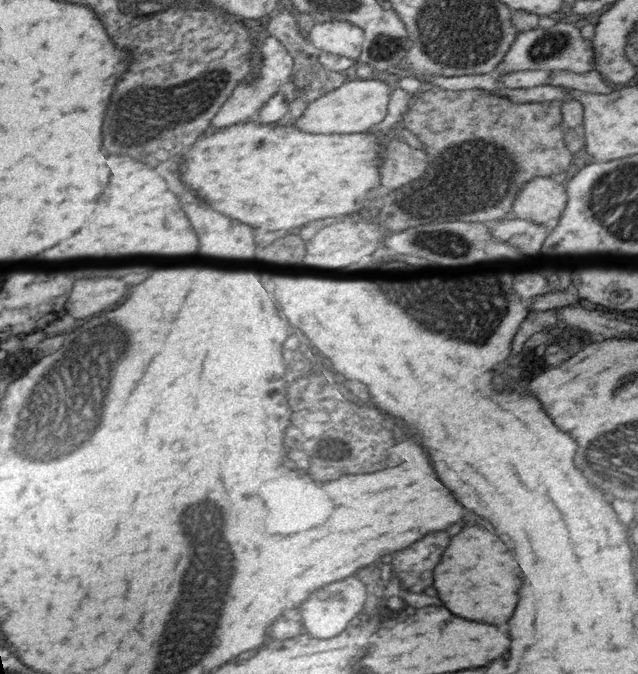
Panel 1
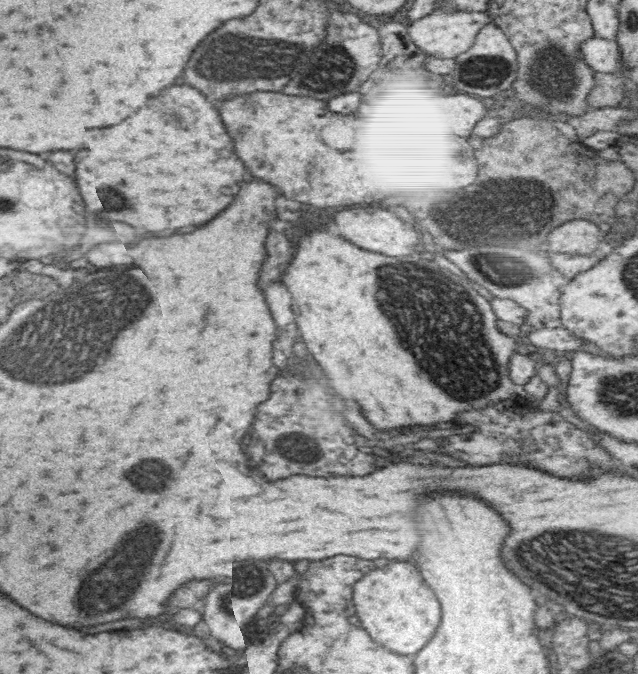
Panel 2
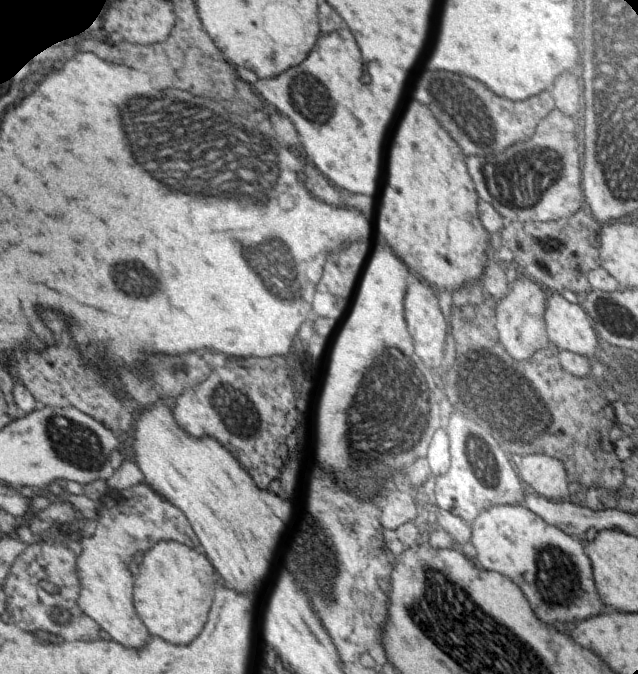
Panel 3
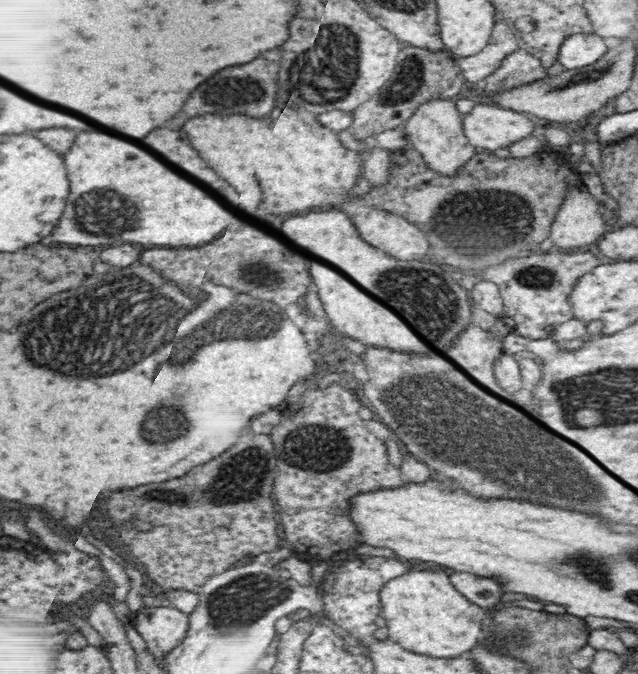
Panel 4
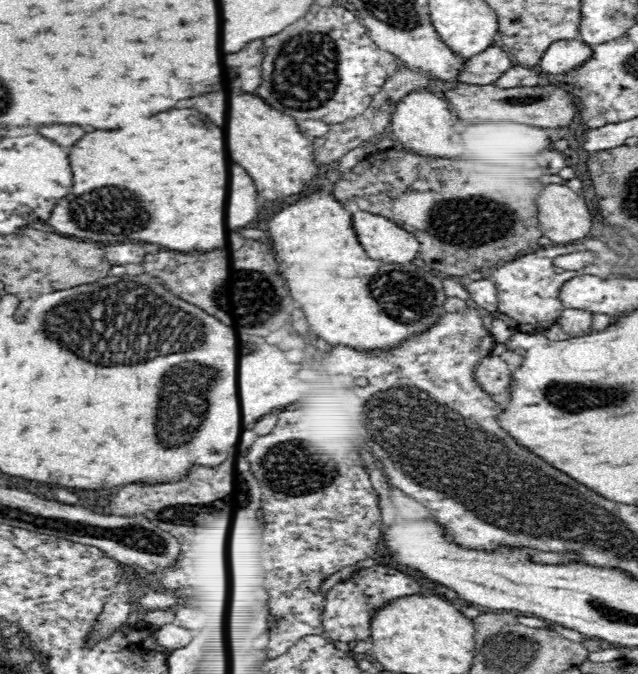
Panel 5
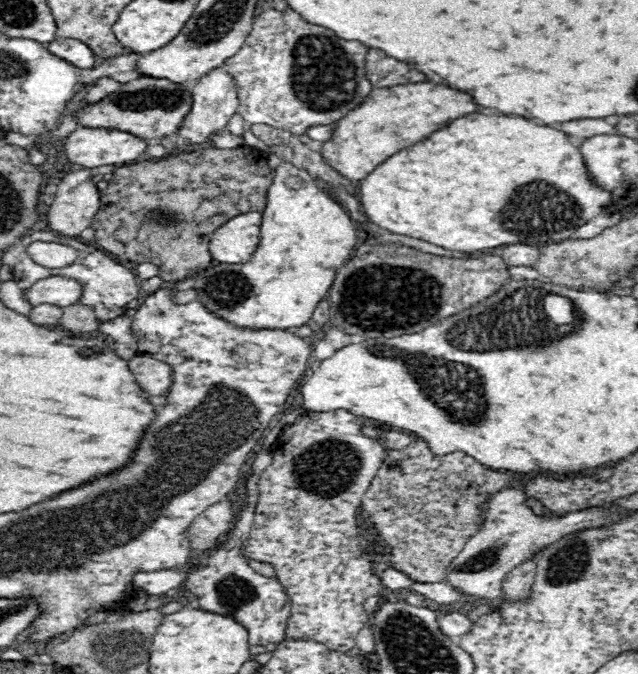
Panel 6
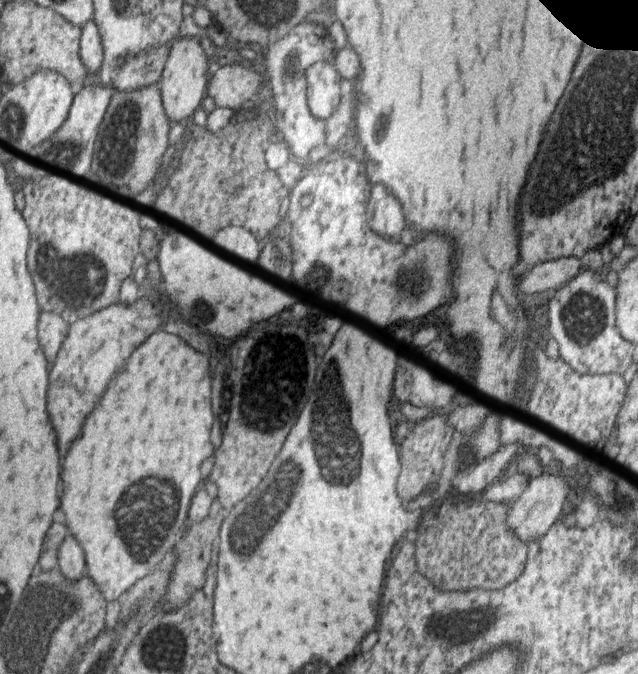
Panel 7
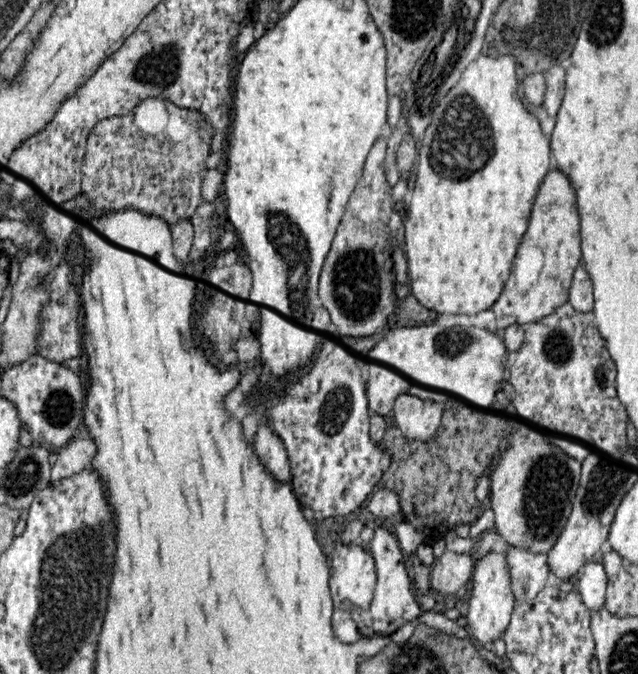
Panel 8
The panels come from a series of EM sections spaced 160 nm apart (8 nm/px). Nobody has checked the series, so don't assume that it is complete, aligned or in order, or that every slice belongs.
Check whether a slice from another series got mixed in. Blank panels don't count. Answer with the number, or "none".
none

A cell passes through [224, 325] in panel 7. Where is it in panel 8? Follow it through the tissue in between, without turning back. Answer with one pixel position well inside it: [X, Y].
[445, 376]

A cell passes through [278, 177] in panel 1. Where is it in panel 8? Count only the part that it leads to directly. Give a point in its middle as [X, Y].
[538, 283]

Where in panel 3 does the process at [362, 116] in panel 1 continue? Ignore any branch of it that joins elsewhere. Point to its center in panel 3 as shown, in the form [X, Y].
[568, 327]

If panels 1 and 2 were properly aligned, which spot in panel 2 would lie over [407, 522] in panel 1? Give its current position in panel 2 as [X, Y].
[337, 529]

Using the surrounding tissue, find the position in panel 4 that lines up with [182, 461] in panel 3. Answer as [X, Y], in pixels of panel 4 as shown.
[323, 518]

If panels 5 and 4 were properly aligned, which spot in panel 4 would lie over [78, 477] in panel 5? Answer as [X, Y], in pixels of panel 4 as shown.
[64, 482]

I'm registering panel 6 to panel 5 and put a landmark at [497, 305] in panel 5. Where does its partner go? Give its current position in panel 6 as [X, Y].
[132, 305]

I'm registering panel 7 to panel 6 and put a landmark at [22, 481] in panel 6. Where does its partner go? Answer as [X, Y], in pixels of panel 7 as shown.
[522, 87]

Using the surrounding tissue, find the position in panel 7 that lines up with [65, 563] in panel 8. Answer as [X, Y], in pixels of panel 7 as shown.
[605, 157]

